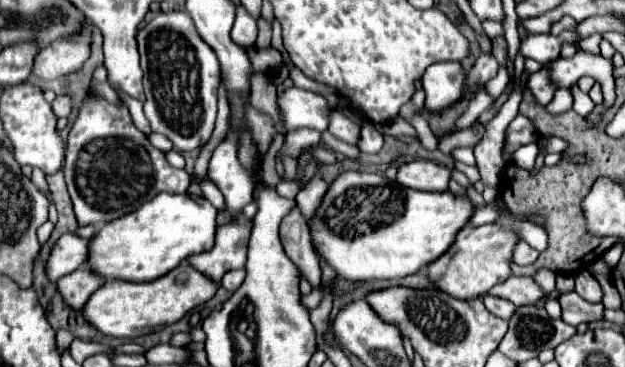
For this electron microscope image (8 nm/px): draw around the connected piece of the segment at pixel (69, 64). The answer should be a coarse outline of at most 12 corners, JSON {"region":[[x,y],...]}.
{"region":[[91,29],[81,41],[55,41],[41,49],[33,75],[67,77],[89,57]]}

